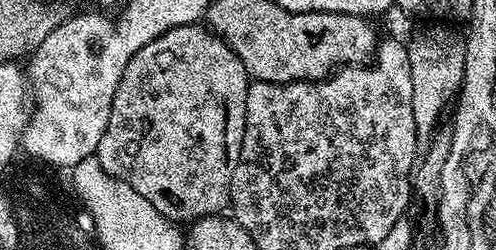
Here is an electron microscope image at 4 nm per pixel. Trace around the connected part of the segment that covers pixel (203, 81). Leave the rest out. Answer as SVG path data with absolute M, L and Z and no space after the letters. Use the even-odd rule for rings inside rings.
M202 24L173 26L168 32L156 36L156 40L144 44L144 48L140 48L140 52L136 52L132 56L132 60L128 60L128 68L124 68L124 72L120 76L120 84L112 96L108 124L104 128L104 136L100 136L100 144L96 151L96 157L100 160L100 168L104 168L104 172L108 172L108 176L112 176L116 180L124 180L124 184L128 184L136 192L140 192L140 196L144 196L144 200L148 200L148 204L152 204L152 208L156 208L156 212L160 212L174 224L182 224L180 222L190 224L197 218L217 215L219 212L225 211L228 206L230 184L228 162L226 166L226 133L230 130L230 118L242 120L246 117L247 85L248 75L244 64L240 64L240 60L232 52L230 46L213 30Z

